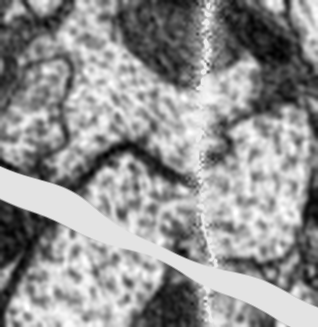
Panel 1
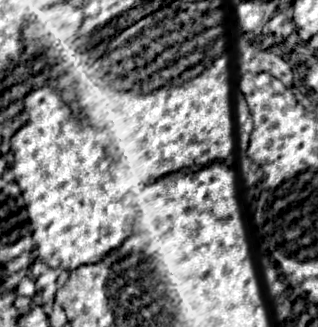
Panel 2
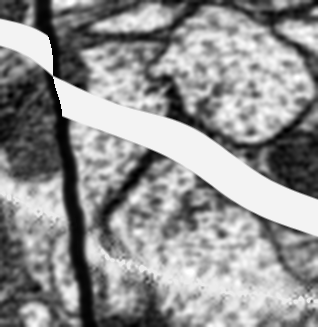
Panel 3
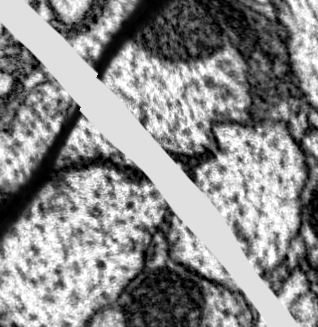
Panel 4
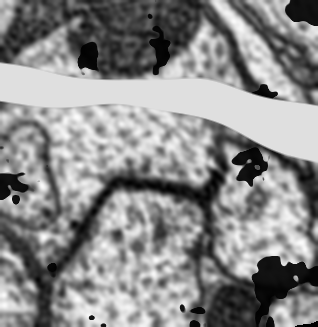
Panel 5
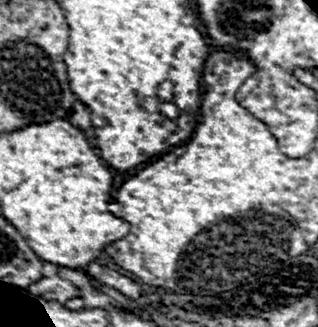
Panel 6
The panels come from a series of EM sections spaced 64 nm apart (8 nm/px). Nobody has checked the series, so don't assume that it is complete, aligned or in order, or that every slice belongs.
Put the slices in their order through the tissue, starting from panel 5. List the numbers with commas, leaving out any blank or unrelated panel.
5, 3, 6, 4, 1, 2

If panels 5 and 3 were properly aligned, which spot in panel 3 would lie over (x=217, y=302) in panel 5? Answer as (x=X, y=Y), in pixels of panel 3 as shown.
(x=291, y=178)

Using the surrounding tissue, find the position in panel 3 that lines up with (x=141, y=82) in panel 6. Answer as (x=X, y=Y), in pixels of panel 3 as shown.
(x=184, y=242)

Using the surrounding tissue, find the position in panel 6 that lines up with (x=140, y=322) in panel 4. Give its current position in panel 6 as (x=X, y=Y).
(x=33, y=59)

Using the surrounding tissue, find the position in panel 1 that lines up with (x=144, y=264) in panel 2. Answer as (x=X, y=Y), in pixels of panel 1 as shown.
(x=184, y=291)

